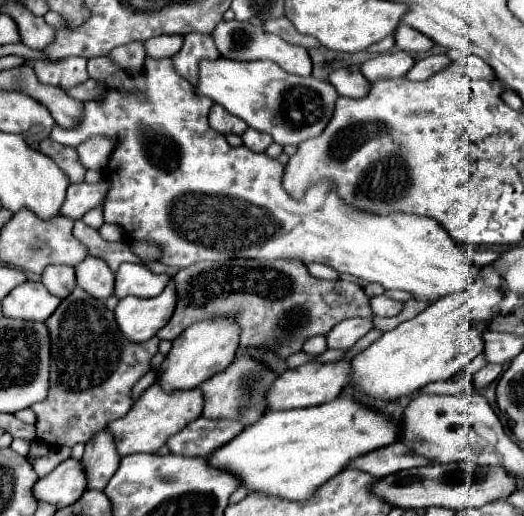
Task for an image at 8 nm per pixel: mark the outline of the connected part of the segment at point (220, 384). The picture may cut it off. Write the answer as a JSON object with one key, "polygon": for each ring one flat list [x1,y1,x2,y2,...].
{"polygon":[[250,355,238,357,234,363,230,363,222,373,216,373,212,379,206,379,206,383,200,385,204,391,204,413,206,419,232,419,240,421,244,427,256,423,266,411,266,391,272,387,272,383,278,379,278,373,274,373,264,363,256,361]]}

